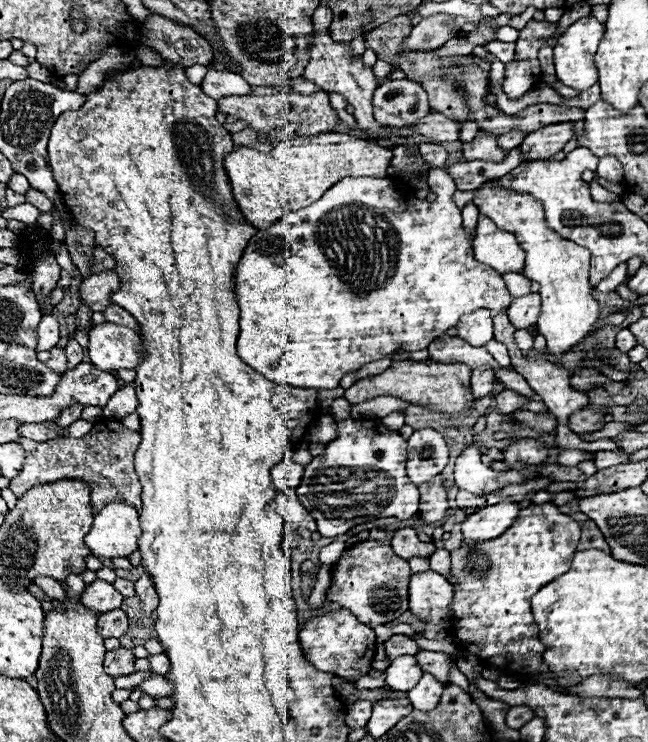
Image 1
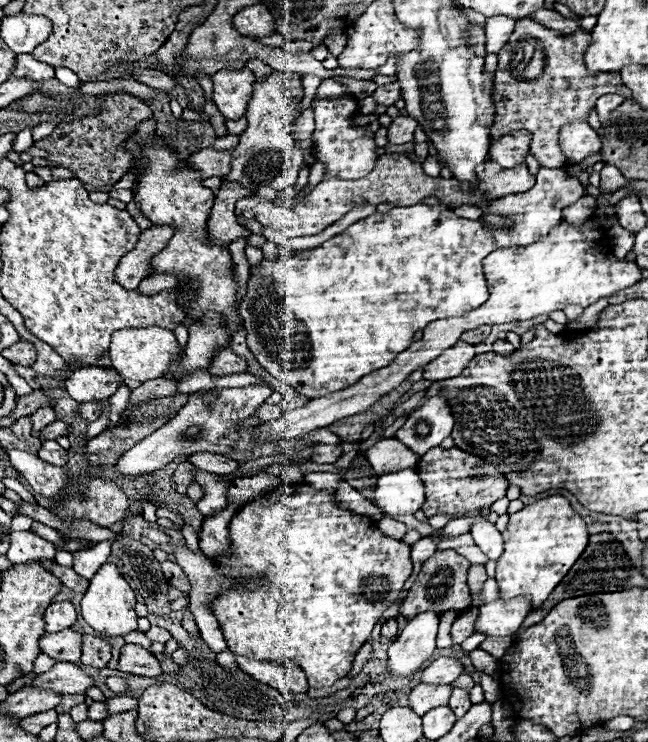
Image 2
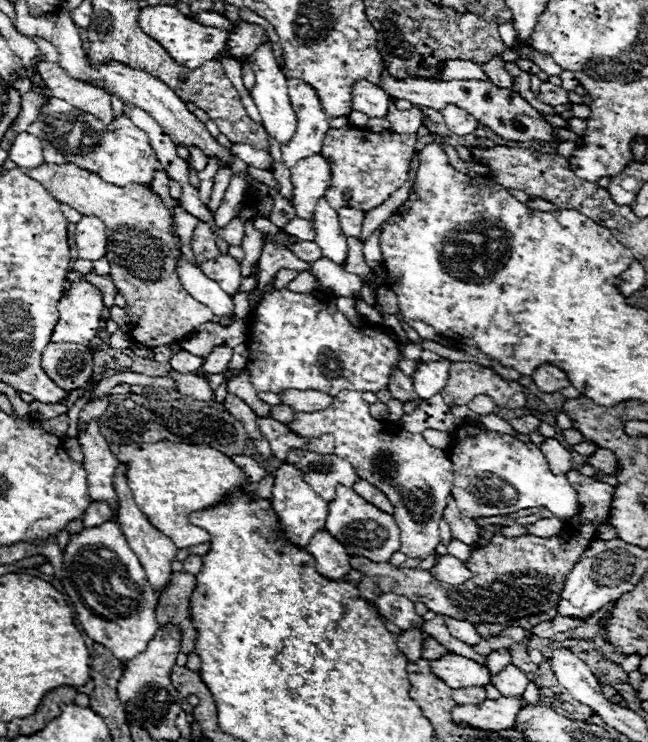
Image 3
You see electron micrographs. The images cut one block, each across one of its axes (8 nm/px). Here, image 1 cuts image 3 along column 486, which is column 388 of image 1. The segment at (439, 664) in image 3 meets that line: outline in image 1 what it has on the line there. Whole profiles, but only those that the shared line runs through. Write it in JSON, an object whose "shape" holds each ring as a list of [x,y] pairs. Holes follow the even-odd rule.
{"shape":[[[400,656],[400,658],[392,660],[392,664],[388,666],[388,670],[384,674],[386,674],[388,686],[392,686],[394,690],[408,692],[410,688],[414,688],[418,684],[418,680],[424,672],[418,666],[416,656]]]}

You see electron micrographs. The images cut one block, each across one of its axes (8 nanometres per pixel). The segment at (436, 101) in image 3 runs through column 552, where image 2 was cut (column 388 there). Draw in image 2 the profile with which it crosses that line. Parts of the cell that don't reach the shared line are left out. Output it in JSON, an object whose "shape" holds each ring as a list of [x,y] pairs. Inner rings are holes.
{"shape":[[[412,116],[394,118],[394,122],[388,126],[388,142],[390,144],[412,142],[416,128],[418,128],[418,122]]]}

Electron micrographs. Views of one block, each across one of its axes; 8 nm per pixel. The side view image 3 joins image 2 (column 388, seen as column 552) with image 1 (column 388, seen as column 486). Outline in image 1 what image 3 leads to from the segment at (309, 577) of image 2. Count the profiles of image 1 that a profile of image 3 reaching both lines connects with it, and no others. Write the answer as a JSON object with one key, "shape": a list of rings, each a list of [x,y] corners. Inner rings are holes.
{"shape":[[[364,540],[350,550],[344,550],[340,560],[332,564],[332,580],[326,590],[330,602],[338,602],[342,608],[348,608],[358,622],[376,628],[388,624],[402,616],[408,610],[408,580],[412,572],[408,560],[400,560],[392,552],[390,544],[378,540]]]}

